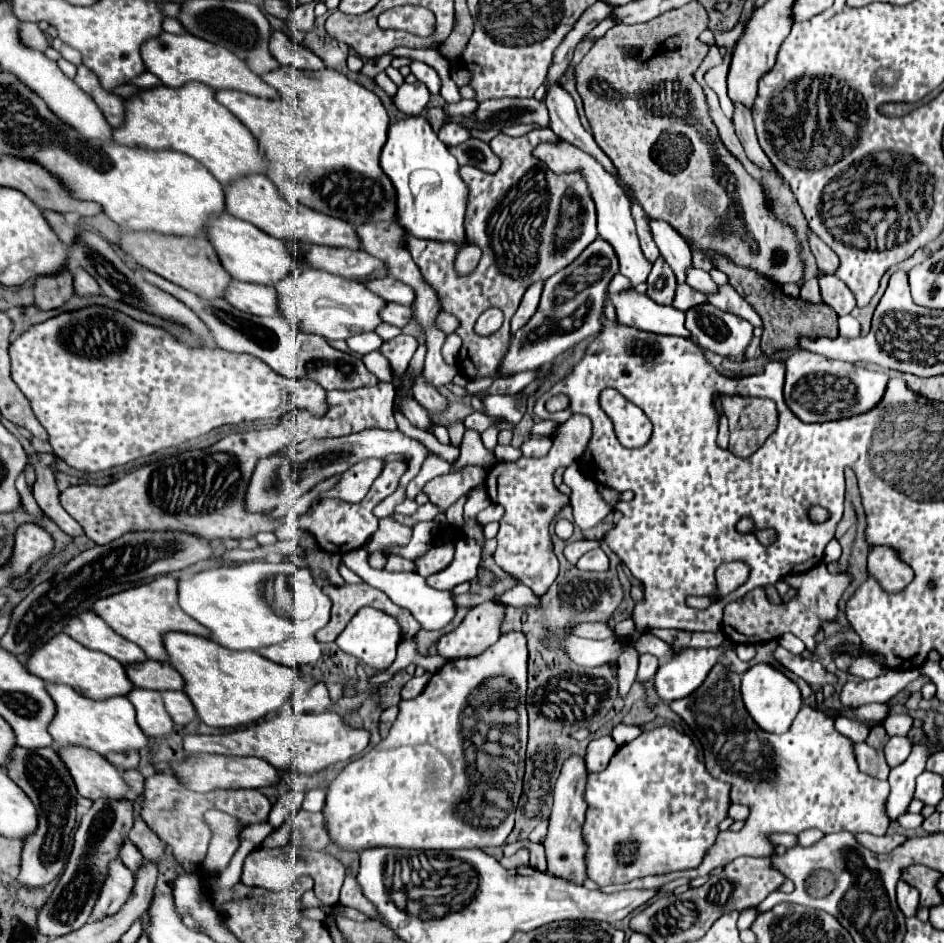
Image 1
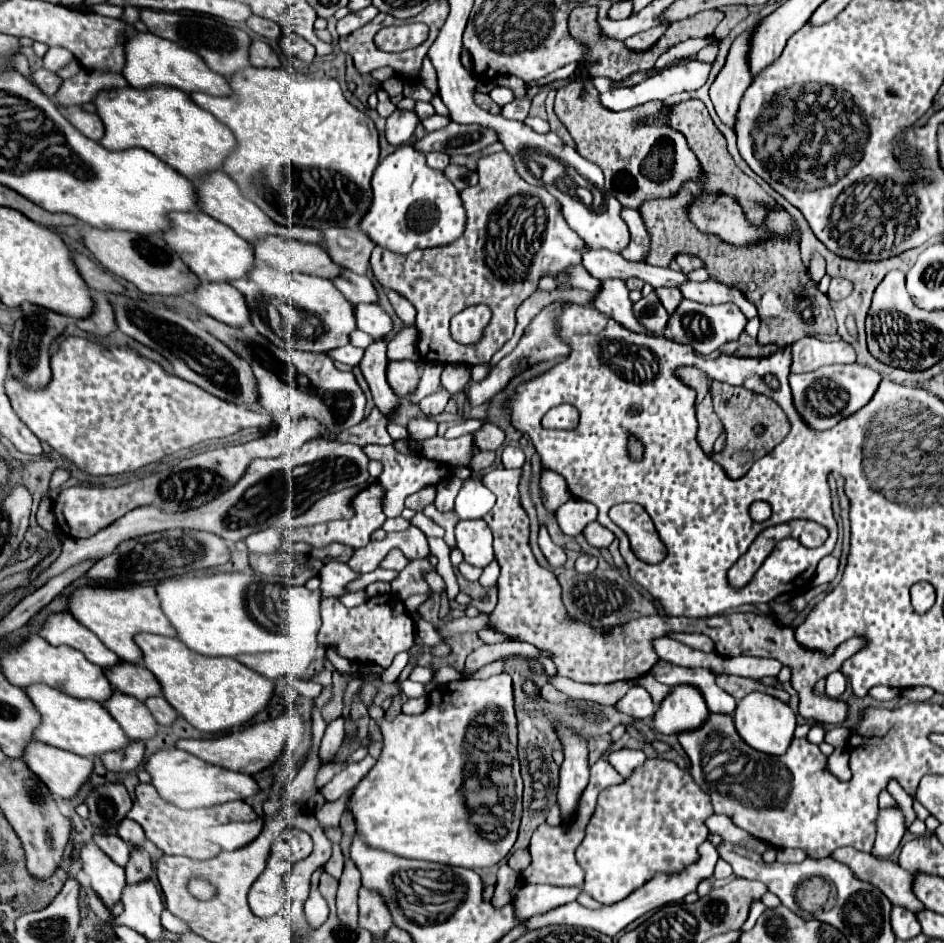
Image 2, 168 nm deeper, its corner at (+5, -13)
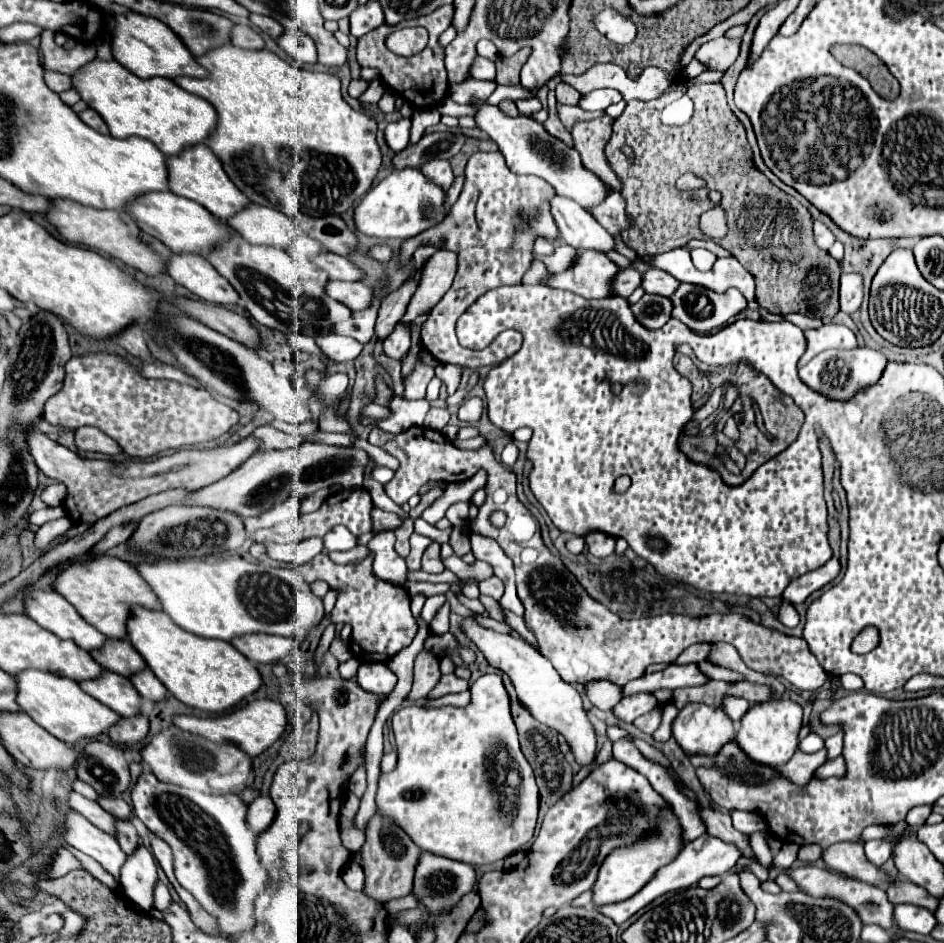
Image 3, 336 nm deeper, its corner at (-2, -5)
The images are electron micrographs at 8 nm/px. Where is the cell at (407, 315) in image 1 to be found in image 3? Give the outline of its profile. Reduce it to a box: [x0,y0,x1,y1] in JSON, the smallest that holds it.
[325,281,373,311]

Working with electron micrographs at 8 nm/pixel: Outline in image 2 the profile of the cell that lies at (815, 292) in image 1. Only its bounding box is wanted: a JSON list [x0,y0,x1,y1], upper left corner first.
[810,253,826,283]

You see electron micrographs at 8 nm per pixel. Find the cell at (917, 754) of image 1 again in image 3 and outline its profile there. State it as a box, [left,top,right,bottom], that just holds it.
[865,837,893,865]

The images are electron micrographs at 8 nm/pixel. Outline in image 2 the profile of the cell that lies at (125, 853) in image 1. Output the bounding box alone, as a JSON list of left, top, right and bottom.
[92,835,130,865]

